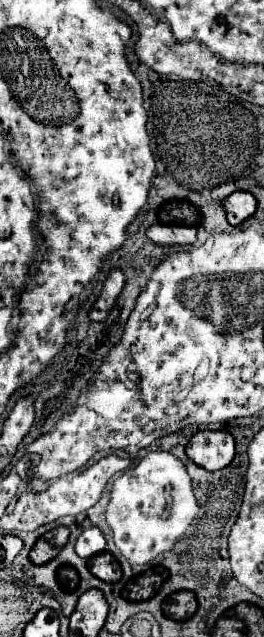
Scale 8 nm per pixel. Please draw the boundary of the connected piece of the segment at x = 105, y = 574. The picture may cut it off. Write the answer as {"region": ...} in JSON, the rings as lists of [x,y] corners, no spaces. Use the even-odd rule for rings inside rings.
{"region":[[[100,552],[88,558],[88,568],[92,568],[92,572],[104,582],[118,582],[122,576],[122,568],[110,552]]]}

